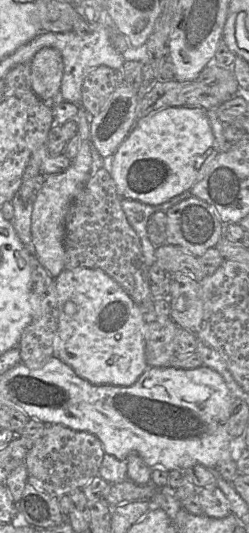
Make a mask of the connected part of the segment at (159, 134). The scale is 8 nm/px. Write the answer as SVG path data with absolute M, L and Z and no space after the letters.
M167 107L135 123L109 160L109 173L120 197L159 205L190 191L204 177L215 155L215 137L205 110L200 107Z

